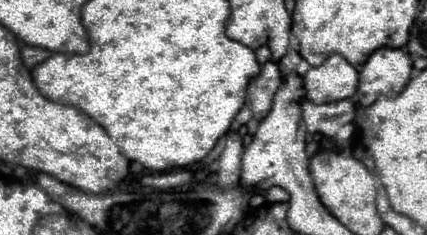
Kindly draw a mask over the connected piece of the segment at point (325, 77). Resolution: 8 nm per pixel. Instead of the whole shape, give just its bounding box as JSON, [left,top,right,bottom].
[302,53,356,103]

